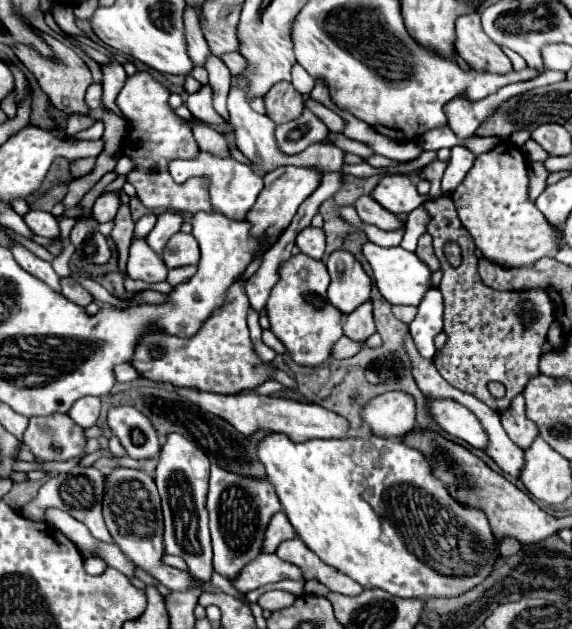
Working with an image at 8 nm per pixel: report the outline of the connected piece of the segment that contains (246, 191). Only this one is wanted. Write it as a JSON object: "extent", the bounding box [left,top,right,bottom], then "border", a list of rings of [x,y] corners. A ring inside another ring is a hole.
{"extent":[168,151,264,221],"border":[[[200,151],[190,161],[174,159],[168,169],[172,169],[170,173],[172,173],[176,183],[184,183],[190,177],[208,179],[208,193],[210,193],[210,203],[212,203],[214,211],[220,211],[226,217],[236,219],[236,221],[242,221],[246,217],[246,213],[256,203],[256,197],[258,197],[258,193],[262,191],[262,185],[264,185],[262,177],[256,175],[248,165],[242,165],[242,163],[238,163],[232,157],[216,157],[216,155],[206,153],[206,151]]]}

